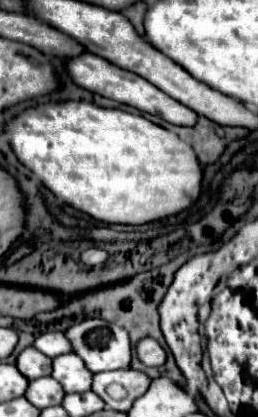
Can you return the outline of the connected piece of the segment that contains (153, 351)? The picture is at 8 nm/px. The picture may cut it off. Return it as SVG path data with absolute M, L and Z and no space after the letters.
M145 337L137 343L137 355L139 359L147 365L147 367L159 367L165 363L167 359L167 353L165 349L151 337Z

